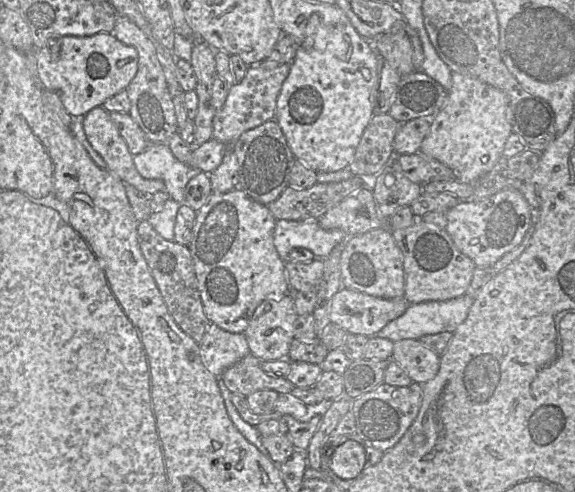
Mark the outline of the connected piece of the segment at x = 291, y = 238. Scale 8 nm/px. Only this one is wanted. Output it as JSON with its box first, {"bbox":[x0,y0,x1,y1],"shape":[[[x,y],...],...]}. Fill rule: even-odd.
{"bbox":[274,219,344,260],"shape":[[[317,219],[277,220],[274,229],[274,245],[283,260],[295,248],[309,249],[316,258],[325,260],[344,239],[342,230],[324,229]]]}

